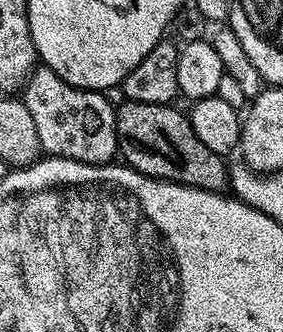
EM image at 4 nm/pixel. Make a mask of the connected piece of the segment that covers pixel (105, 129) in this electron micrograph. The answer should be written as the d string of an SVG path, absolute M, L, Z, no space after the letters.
M38 64L30 71L20 90L23 104L36 123L43 151L51 158L67 158L100 166L118 154L115 103L106 102L107 95L97 90L85 90L64 81L52 68Z

